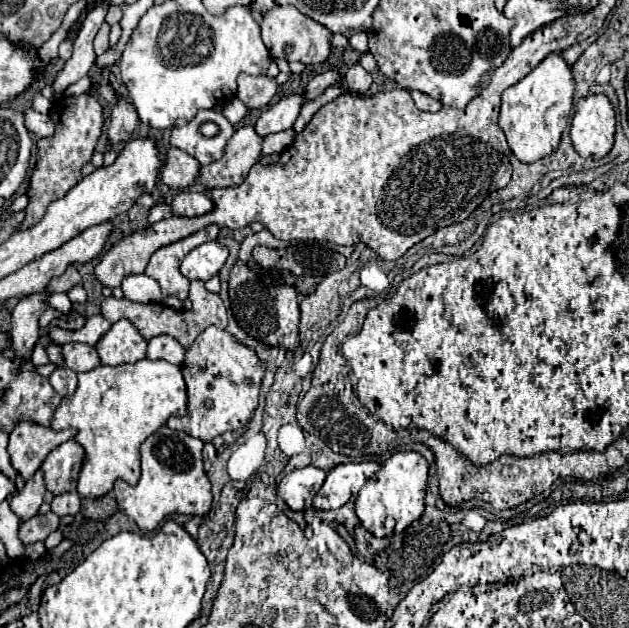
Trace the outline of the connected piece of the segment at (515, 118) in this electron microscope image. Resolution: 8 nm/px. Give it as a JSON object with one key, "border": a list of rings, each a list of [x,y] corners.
{"border":[[[549,54],[535,70],[531,70],[519,84],[503,92],[499,128],[507,136],[509,148],[523,164],[537,162],[549,156],[567,126],[569,110],[573,106],[573,76],[561,54]]]}

